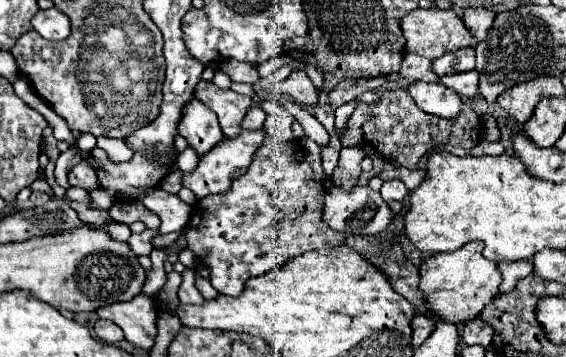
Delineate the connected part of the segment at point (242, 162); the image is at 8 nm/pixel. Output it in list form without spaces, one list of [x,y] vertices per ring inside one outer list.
[[[259,129],[259,131],[241,131],[233,139],[223,137],[221,145],[217,145],[217,149],[211,149],[211,153],[205,153],[205,157],[199,157],[199,163],[197,163],[195,171],[183,173],[181,185],[191,189],[197,199],[203,199],[203,197],[215,195],[215,193],[225,193],[231,187],[231,183],[233,183],[231,173],[235,169],[247,169],[249,167],[249,163],[253,159],[253,153],[265,141],[265,137],[267,137],[265,129]]]

